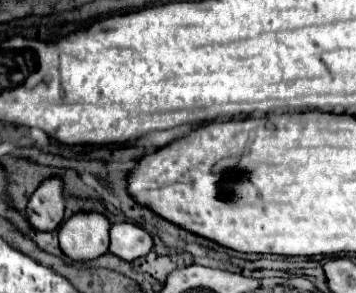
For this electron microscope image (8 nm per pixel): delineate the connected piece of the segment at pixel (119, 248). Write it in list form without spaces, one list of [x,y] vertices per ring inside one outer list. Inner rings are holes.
[[[114,223],[110,229],[110,253],[120,259],[134,261],[154,247],[152,235],[134,223]]]

